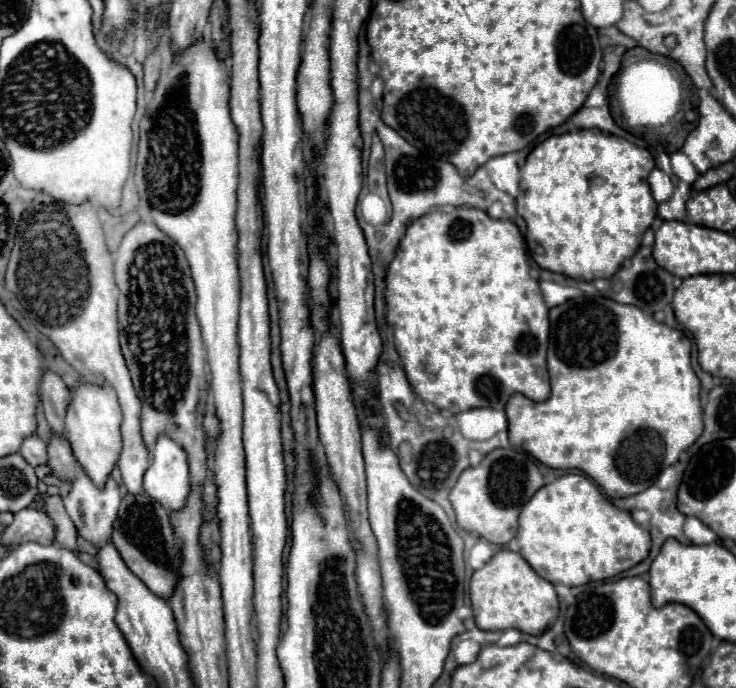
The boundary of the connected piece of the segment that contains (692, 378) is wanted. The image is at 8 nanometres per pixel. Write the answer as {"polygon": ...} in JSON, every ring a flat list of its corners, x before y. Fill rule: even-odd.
{"polygon":[[591,296,591,298,579,298,567,304,561,304,549,312,551,318,551,342,549,342,549,352,547,352,547,368,551,376,551,396,539,404,529,400,523,394,513,394,505,406,507,412,507,422,509,422,509,442,513,446,523,448,529,452,533,458,537,458,541,464,549,468,561,468,561,470,583,470,587,476,591,476,609,498,625,498,643,492,651,484,655,484,657,476,671,464,679,460,679,454,687,450,703,432,703,410,701,410,701,400,699,400,699,378,691,368,691,342,681,330,669,328,657,320,653,320,649,314,645,314,641,308,631,306,631,304,619,304,613,302,607,296]]}

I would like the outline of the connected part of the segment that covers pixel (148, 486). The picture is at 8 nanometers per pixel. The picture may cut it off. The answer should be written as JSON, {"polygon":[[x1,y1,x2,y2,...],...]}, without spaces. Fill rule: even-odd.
{"polygon":[[161,434,151,452,153,462,145,472,143,488,163,508,179,512,191,492,187,452,169,434]]}

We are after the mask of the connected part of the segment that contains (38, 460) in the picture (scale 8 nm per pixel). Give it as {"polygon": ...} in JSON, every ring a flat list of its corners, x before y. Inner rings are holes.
{"polygon":[[31,436,23,440,23,446,19,450,19,454,35,468,47,462,47,444,39,438,39,436]]}

